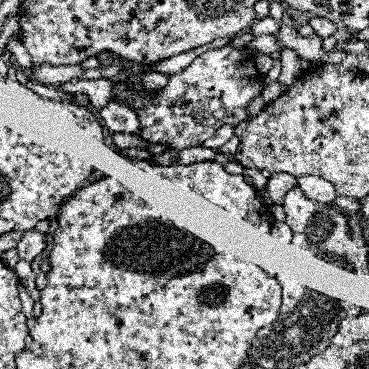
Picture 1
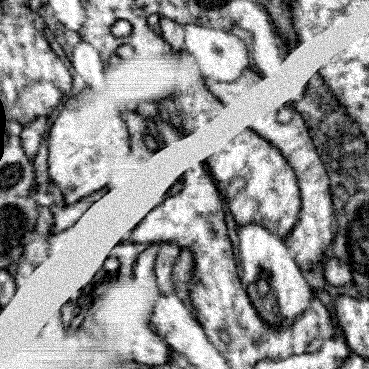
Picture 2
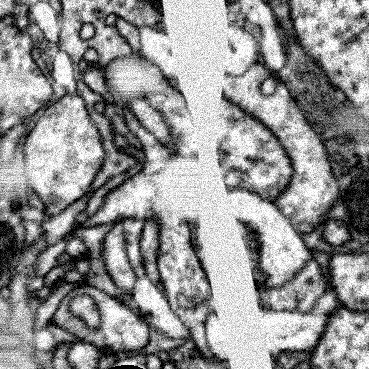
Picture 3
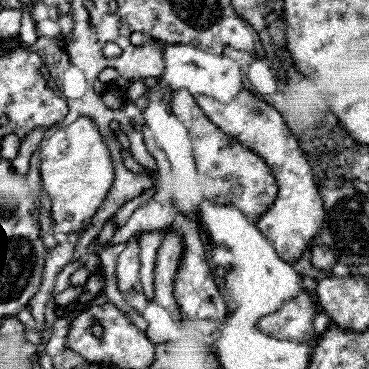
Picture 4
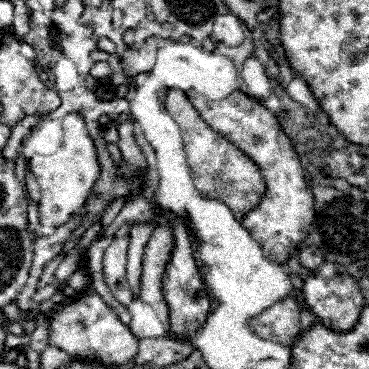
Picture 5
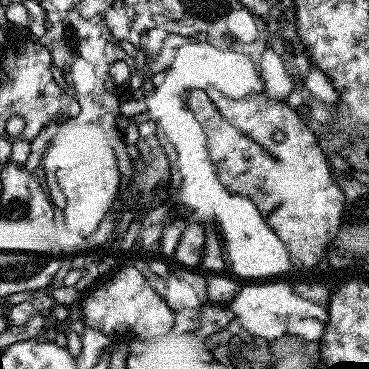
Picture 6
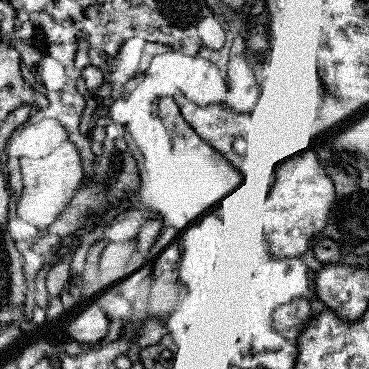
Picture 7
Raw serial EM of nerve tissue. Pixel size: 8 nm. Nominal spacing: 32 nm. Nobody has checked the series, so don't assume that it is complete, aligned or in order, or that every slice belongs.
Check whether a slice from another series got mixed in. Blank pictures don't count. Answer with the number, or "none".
1

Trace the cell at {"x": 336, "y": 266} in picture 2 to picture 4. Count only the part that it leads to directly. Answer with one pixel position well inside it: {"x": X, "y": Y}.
{"x": 323, "y": 259}

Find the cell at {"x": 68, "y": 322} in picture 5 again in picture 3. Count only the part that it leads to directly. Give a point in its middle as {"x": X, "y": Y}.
{"x": 123, "y": 331}

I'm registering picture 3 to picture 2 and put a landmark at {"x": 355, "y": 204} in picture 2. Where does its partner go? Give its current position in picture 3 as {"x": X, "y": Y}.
{"x": 353, "y": 169}

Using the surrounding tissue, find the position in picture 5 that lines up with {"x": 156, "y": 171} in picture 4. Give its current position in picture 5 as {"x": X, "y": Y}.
{"x": 146, "y": 167}

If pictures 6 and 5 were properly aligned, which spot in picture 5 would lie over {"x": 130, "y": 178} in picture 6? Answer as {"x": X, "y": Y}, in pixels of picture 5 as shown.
{"x": 106, "y": 173}

